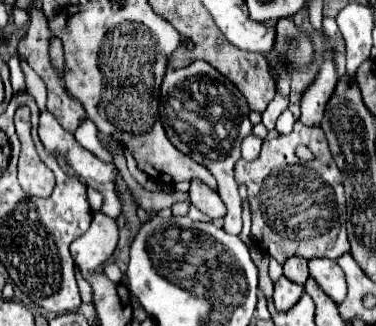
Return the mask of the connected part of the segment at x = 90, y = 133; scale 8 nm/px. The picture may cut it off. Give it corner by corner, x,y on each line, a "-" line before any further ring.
93,121
81,123
81,127
79,127
73,135
75,135
75,141
77,141
81,147
85,147
87,151
91,151
91,153
97,155
99,159
103,159
103,161
113,161
113,159
111,159
111,153
101,147
101,143
99,143
99,139
97,139
97,127
93,125

